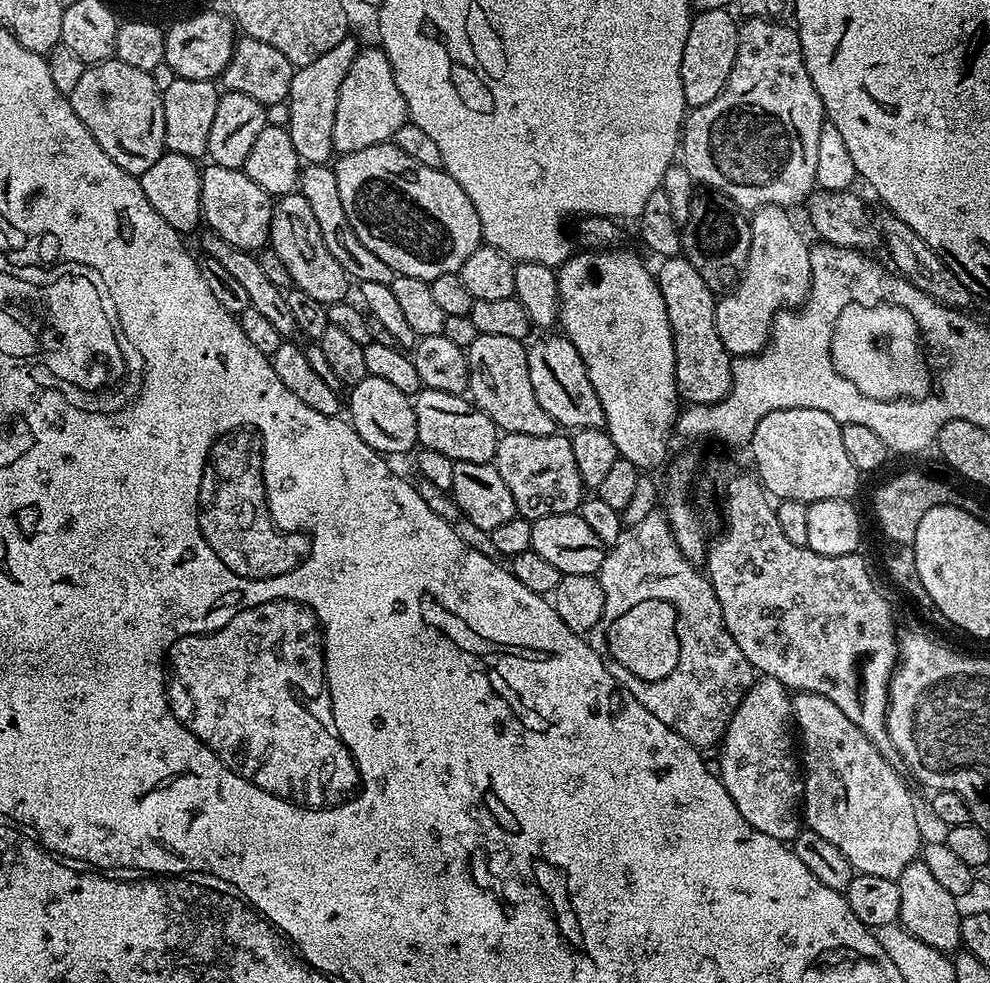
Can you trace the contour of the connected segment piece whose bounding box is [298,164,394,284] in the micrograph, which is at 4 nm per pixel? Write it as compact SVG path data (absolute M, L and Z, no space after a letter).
M328 164L307 165L300 173L298 191L304 195L307 204L310 205L310 211L313 212L314 219L318 222L318 230L322 234L322 242L326 246L326 250L330 250L330 254L334 254L338 266L342 266L342 270L349 278L360 284L366 282L392 283L394 275L392 268L386 266L386 262L382 262L382 258L378 258L378 254L370 254L370 250L366 250L366 246L362 246L358 234L354 234L354 230L346 218L346 210L342 210L342 197L338 195L338 178Z

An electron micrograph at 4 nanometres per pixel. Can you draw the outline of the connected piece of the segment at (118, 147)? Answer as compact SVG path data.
M115 58L104 60L85 67L70 99L74 114L82 118L86 130L94 134L98 146L102 146L102 150L106 150L106 154L122 166L122 170L133 174L145 172L164 155L164 98L158 86L154 86L150 72L126 66L126 62Z

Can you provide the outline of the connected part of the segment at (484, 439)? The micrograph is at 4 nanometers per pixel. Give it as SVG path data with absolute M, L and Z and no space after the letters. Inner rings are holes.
M421 387L414 397L418 418L418 444L420 448L438 450L451 460L462 462L495 461L501 433L493 420L464 396L446 394L442 390Z

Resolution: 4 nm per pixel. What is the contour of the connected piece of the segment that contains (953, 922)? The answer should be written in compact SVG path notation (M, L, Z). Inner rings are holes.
M917 858L902 870L902 874L895 881L898 894L902 897L899 924L904 927L914 938L922 938L926 946L934 946L934 950L945 954L952 954L961 947L960 943L960 918L962 908L959 908L957 897L945 890L930 874L930 866L926 866L923 858Z

